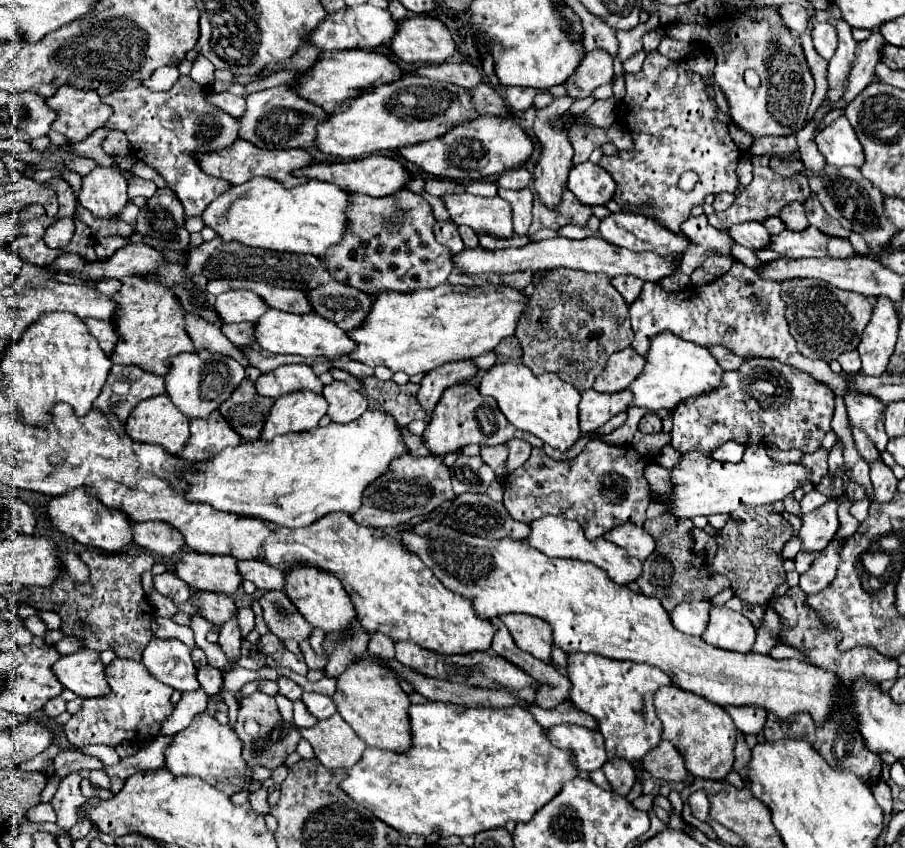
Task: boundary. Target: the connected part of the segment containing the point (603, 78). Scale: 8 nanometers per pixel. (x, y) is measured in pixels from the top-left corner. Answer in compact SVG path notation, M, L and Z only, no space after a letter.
M602 48L592 50L584 56L576 72L566 80L568 96L586 98L592 92L614 78L614 56Z

